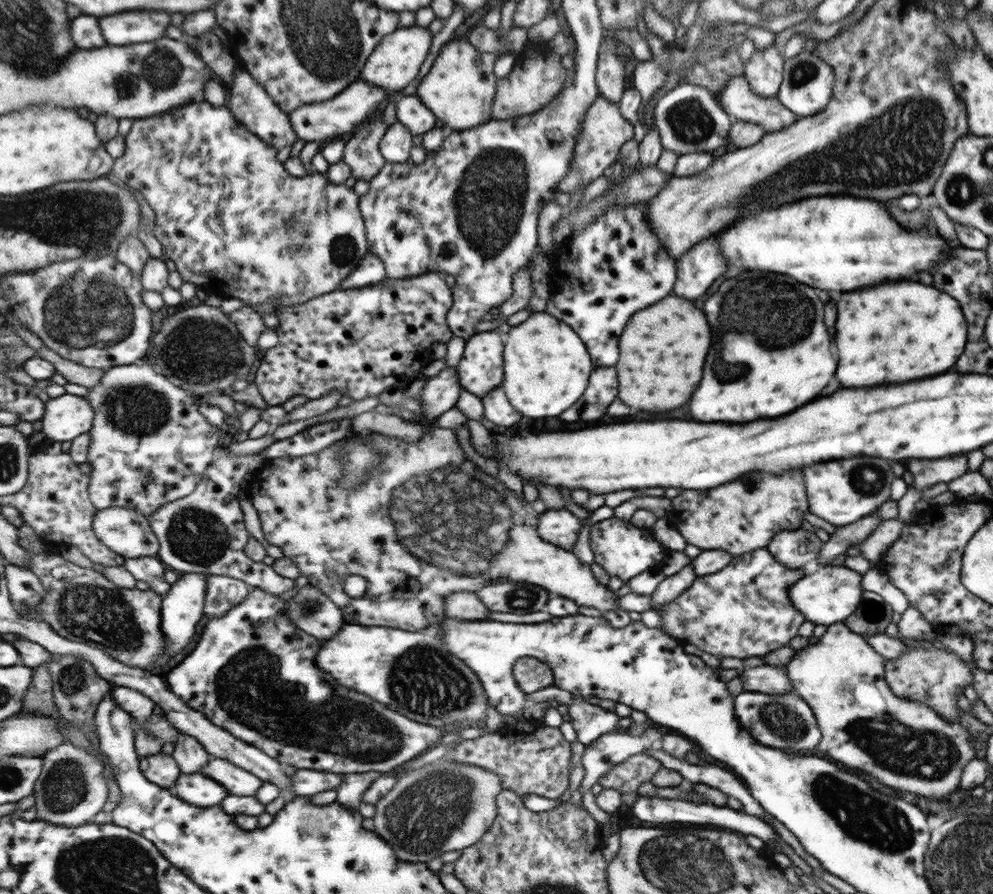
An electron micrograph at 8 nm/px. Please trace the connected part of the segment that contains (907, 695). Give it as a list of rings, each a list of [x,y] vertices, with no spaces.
[[[909,647],[906,654],[894,661],[884,659],[884,673],[886,681],[893,693],[900,698],[926,703],[931,706],[941,717],[948,721],[959,722],[956,694],[964,690],[964,686],[974,682],[974,674],[970,668],[958,660],[954,652],[942,652],[942,649],[916,649]]]

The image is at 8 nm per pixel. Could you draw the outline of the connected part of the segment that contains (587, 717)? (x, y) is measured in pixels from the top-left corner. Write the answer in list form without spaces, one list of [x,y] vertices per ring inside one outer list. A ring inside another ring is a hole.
[[[573,698],[568,708],[570,722],[577,734],[577,740],[584,745],[589,745],[619,726],[620,717],[615,712],[588,703],[588,699]]]

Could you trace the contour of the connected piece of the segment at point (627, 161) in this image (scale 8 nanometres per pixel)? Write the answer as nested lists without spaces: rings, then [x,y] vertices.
[[[597,98],[582,122],[583,128],[573,152],[572,169],[559,184],[561,191],[571,195],[603,176],[610,164],[616,164],[617,168],[635,168],[639,161],[639,143],[633,139],[634,127],[623,117],[617,103]]]

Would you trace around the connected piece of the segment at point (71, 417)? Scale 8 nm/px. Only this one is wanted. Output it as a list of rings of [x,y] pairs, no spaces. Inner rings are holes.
[[[65,393],[47,402],[43,432],[49,442],[76,440],[94,428],[96,409],[88,397]]]

